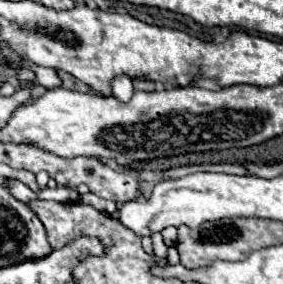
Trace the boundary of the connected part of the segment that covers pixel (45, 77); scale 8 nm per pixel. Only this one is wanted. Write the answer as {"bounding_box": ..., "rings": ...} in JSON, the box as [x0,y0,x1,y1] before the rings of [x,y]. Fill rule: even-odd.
{"bounding_box":[19,61,61,89],"rings":[[[21,61],[19,65],[31,69],[35,73],[35,85],[41,85],[45,89],[53,89],[53,87],[59,87],[61,85],[61,79],[57,75],[57,69],[51,69],[51,67],[41,67],[41,65],[35,65],[35,63],[27,63],[27,61]]]}

